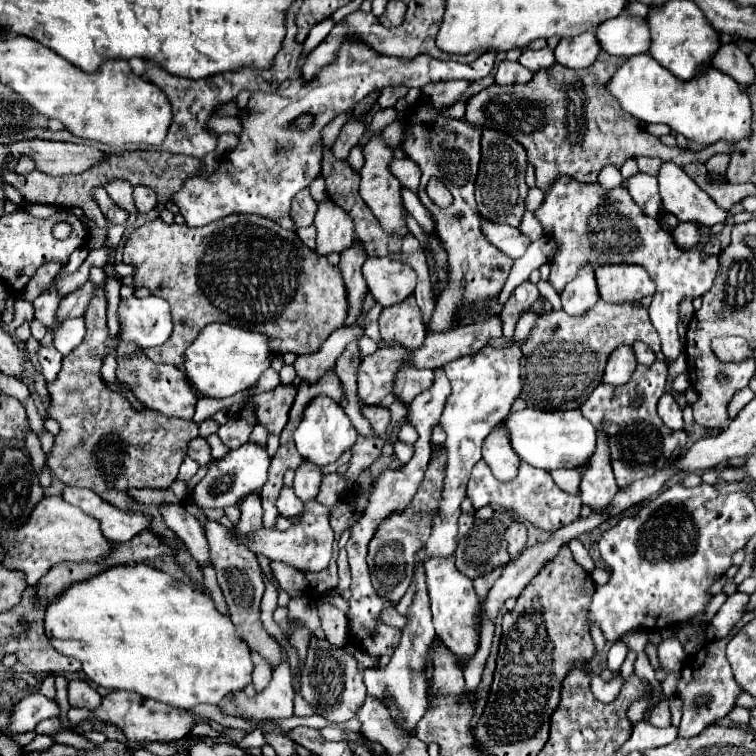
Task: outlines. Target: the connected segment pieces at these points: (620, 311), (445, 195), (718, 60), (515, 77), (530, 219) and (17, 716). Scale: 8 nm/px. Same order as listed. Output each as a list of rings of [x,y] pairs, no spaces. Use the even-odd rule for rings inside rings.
[[[598,300],[582,318],[570,318],[564,310],[544,314],[522,344],[524,388],[520,396],[540,410],[576,408],[600,384],[612,350],[634,340],[642,340],[654,352],[660,350],[658,332],[648,318],[648,308],[640,306],[640,302],[610,304]]]
[[[430,178],[428,186],[426,186],[426,194],[438,208],[448,208],[452,204],[452,194],[446,190],[446,186],[442,184],[440,178]]]
[[[736,42],[722,44],[712,56],[712,66],[738,80],[742,86],[748,86],[754,80],[754,68]]]
[[[504,60],[504,62],[498,64],[496,76],[494,76],[494,80],[496,80],[498,86],[526,84],[526,82],[530,82],[530,78],[532,78],[532,72],[530,70],[526,70],[518,62],[508,62],[508,60]]]
[[[526,212],[526,214],[524,214],[518,230],[520,230],[524,236],[528,236],[530,240],[540,240],[540,238],[542,238],[542,226],[538,226],[538,220],[534,218],[532,212]]]
[[[34,692],[14,704],[12,710],[12,734],[34,730],[40,720],[60,716],[60,704],[54,698],[46,698],[42,692]]]

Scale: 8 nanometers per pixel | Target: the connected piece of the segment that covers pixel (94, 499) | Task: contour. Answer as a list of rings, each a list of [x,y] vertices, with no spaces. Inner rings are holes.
[[[66,486],[62,492],[62,498],[68,504],[74,504],[80,510],[84,510],[88,516],[96,518],[100,522],[102,534],[112,542],[130,540],[132,536],[146,530],[146,526],[150,522],[144,514],[124,512],[124,510],[118,510],[116,506],[110,506],[108,502],[104,502],[98,494],[94,494],[88,488]]]

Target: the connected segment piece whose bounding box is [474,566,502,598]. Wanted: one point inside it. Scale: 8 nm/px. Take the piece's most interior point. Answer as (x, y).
(481, 585)

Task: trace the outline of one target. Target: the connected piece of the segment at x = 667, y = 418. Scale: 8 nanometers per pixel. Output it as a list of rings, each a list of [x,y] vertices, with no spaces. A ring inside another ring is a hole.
[[[664,394],[660,398],[660,402],[658,402],[658,416],[672,430],[680,430],[684,426],[684,422],[682,422],[682,410],[678,408],[676,400],[672,398],[672,394]]]

